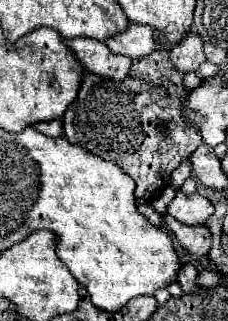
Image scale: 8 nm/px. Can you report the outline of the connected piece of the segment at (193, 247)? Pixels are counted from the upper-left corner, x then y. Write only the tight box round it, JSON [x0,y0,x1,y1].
[164,214,212,258]

